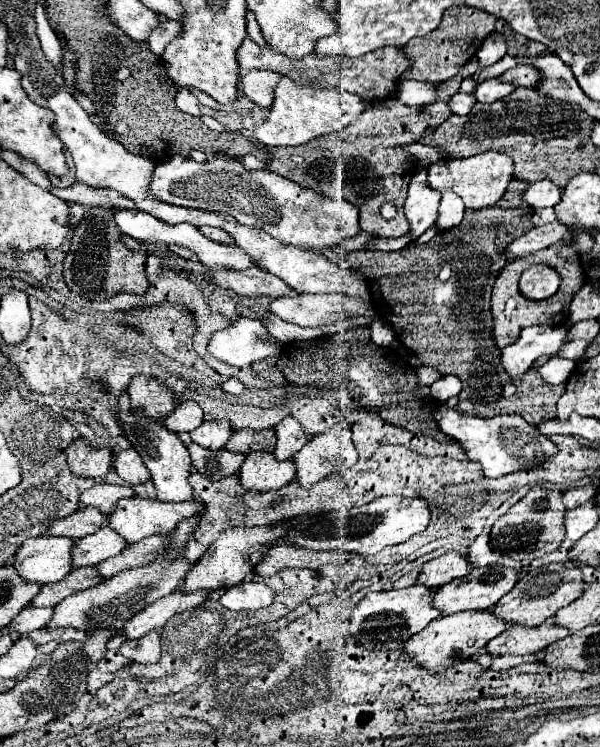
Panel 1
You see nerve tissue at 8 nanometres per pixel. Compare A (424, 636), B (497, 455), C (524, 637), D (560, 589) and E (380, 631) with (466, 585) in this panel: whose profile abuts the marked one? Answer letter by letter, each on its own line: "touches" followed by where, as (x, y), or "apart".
A: touches (465, 610)
B: apart
C: apart
D: touches (506, 592)
E: touches (433, 606)

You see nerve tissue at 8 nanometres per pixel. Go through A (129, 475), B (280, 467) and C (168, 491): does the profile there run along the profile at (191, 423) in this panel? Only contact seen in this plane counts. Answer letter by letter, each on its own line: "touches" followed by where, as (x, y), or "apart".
A: apart
B: apart
C: touches (167, 428)

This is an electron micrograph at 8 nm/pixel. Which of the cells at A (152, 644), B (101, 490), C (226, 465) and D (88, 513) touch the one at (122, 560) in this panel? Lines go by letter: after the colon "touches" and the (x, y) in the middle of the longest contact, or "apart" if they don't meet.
A: apart
B: apart
C: apart
D: apart

